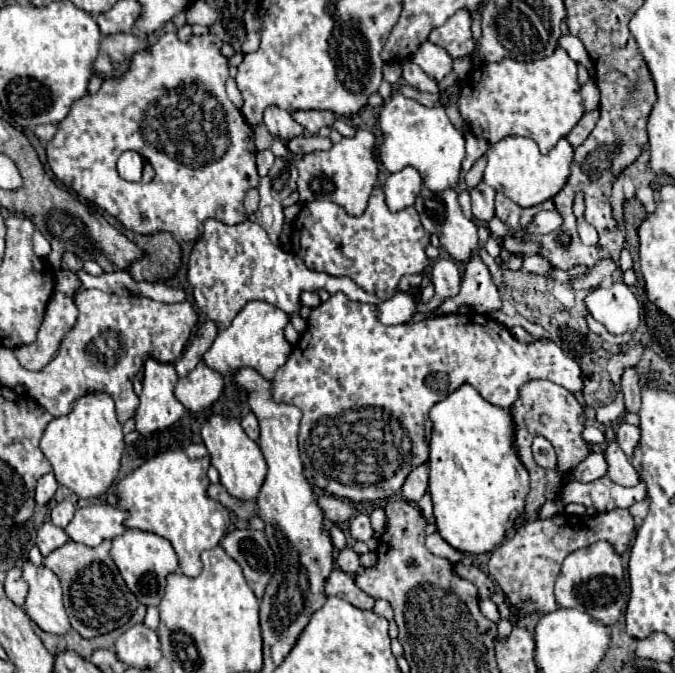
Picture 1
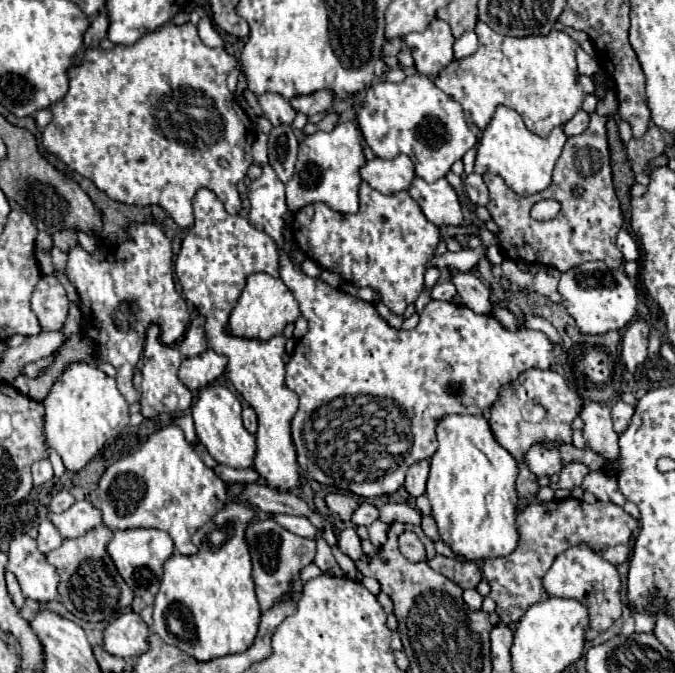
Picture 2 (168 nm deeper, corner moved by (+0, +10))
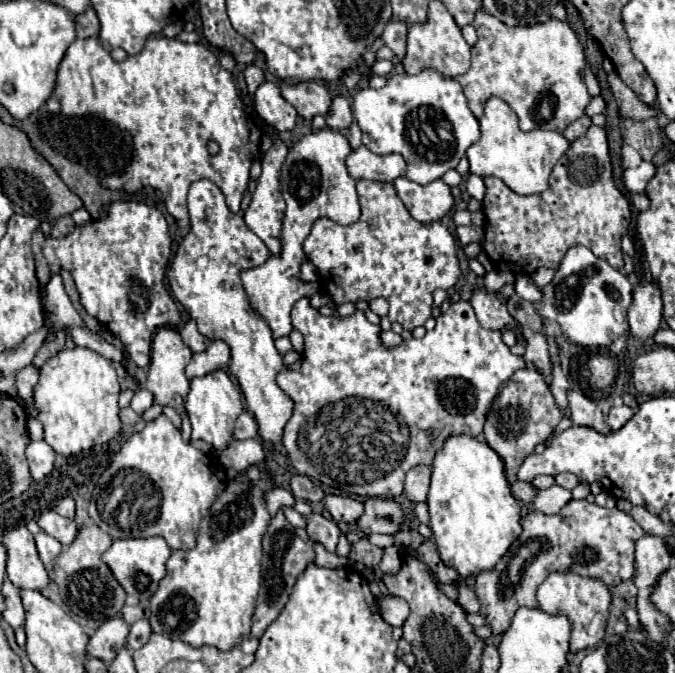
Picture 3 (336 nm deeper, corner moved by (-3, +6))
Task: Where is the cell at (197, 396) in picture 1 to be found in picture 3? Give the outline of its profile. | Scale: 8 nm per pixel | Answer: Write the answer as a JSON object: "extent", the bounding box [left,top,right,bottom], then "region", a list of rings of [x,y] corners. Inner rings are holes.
{"extent":[186,340,230,380],"region":[[[214,340],[214,342],[210,342],[210,346],[204,352],[192,356],[192,360],[186,366],[186,376],[188,376],[188,380],[206,376],[214,370],[226,368],[228,362],[230,362],[230,348],[222,340]]]}

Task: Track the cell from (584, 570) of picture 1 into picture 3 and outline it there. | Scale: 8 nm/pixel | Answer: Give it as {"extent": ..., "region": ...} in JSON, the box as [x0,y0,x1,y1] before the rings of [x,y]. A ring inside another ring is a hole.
{"extent":[538,572,612,650],"region":[[[552,572],[540,586],[538,586],[538,604],[544,608],[544,612],[564,612],[572,620],[572,644],[570,650],[584,650],[594,648],[602,642],[610,604],[612,604],[612,592],[610,586],[606,586],[600,578],[588,578],[574,572]]]}

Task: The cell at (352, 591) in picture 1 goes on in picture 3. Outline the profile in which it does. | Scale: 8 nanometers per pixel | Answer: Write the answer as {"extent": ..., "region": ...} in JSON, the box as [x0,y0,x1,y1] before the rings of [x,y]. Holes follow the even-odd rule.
{"extent":[304,512,340,552],"region":[[[316,512],[304,516],[304,520],[306,520],[306,530],[308,530],[310,540],[320,542],[328,552],[334,552],[340,538],[340,528],[336,526],[336,522]]]}

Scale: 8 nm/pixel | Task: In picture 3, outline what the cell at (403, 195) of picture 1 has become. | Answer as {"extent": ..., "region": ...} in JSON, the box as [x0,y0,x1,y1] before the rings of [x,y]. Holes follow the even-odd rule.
{"extent":[346,146,406,182],"region":[[[360,146],[346,160],[348,172],[354,180],[372,180],[372,182],[394,182],[406,174],[406,162],[400,154],[376,156],[368,148]]]}

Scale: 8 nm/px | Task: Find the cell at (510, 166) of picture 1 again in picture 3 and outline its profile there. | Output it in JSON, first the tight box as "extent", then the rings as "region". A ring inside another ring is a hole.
{"extent":[466,98,570,194],"region":[[[490,98],[484,106],[484,116],[480,122],[480,140],[468,148],[466,156],[470,160],[470,172],[476,176],[496,176],[516,194],[540,194],[548,188],[548,178],[556,162],[564,156],[570,142],[560,132],[532,130],[522,132],[518,126],[518,116],[512,108],[500,100]]]}

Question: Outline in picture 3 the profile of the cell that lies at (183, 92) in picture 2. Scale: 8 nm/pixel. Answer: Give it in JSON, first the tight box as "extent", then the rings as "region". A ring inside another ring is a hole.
{"extent":[54,34,262,226],"region":[[[156,34],[156,36],[150,36],[150,38],[146,40],[144,50],[142,50],[140,54],[128,56],[126,60],[116,62],[116,60],[102,48],[102,44],[100,44],[98,38],[76,40],[76,42],[68,48],[64,60],[60,62],[58,80],[56,80],[56,88],[54,88],[54,98],[60,102],[62,114],[64,114],[64,116],[72,116],[72,118],[96,116],[96,118],[102,118],[102,120],[110,122],[112,126],[116,126],[116,128],[120,128],[120,130],[126,130],[126,132],[132,136],[132,158],[130,158],[128,164],[122,168],[122,172],[100,176],[100,184],[102,184],[104,188],[122,190],[122,192],[126,192],[126,194],[140,194],[142,188],[146,188],[146,186],[150,186],[150,188],[154,188],[154,190],[160,190],[160,192],[162,192],[162,198],[164,198],[164,204],[166,204],[168,212],[176,218],[178,226],[190,226],[190,216],[188,216],[188,208],[186,208],[186,194],[188,194],[190,184],[194,184],[194,182],[206,178],[206,180],[214,182],[214,184],[222,190],[228,208],[230,208],[232,212],[240,212],[240,202],[242,202],[242,196],[244,196],[244,192],[246,192],[246,188],[248,188],[248,180],[250,180],[252,158],[254,158],[254,154],[256,154],[256,160],[258,160],[258,156],[260,156],[262,130],[260,130],[260,126],[254,128],[252,120],[250,120],[248,114],[242,110],[242,100],[240,100],[240,96],[238,96],[238,90],[236,90],[236,82],[234,82],[232,72],[224,70],[224,68],[220,66],[220,62],[218,62],[218,56],[216,56],[214,52],[210,52],[204,44],[186,44],[186,42],[180,42],[180,40],[176,40],[176,38],[166,38],[166,36],[162,36],[162,34]],[[210,140],[214,140],[214,142],[220,146],[220,152],[218,152],[216,156],[210,156],[210,152],[208,152],[208,148],[206,148],[206,144],[208,144]]]}

